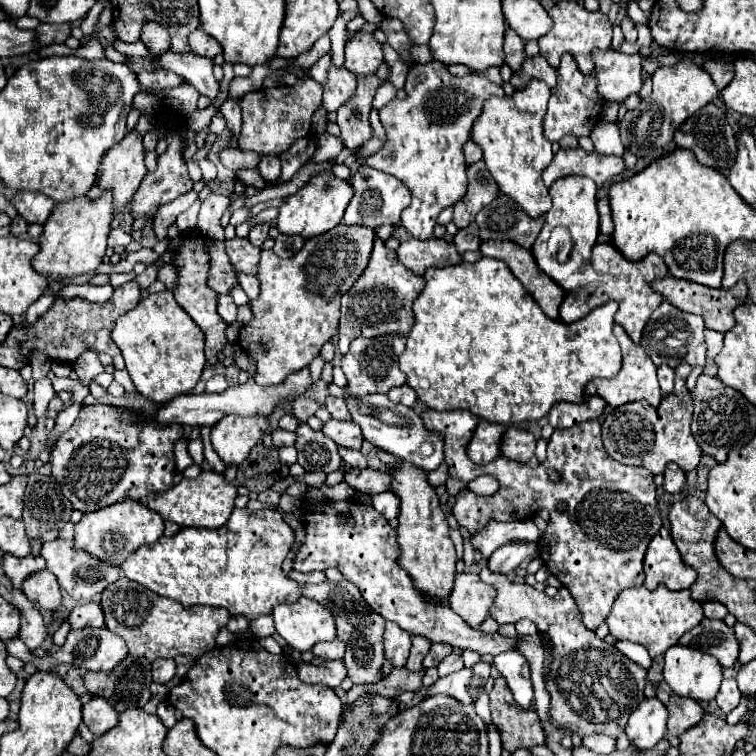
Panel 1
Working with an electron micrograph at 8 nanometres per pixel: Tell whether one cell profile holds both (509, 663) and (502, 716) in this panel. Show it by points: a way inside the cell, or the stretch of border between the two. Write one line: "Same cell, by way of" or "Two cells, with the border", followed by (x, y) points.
Two cells, with the border (497, 675), (503, 676), (506, 679), (507, 685), (515, 698), (515, 703), (522, 710), (535, 710)

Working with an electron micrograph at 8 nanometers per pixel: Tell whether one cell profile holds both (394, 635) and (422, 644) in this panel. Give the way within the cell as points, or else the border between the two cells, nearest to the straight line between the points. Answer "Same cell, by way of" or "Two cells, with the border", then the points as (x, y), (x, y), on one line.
Two cells, with the border (405, 667), (410, 655), (412, 636)

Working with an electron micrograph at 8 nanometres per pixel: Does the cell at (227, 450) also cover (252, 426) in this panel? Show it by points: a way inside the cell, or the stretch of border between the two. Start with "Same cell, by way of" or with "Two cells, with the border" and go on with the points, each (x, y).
Same cell, by way of (234, 433)

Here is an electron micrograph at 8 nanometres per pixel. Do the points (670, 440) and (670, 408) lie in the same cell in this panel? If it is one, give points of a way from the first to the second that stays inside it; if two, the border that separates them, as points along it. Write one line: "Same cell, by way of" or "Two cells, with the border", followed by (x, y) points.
Same cell, by way of (671, 424)

